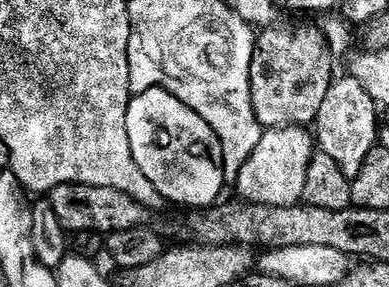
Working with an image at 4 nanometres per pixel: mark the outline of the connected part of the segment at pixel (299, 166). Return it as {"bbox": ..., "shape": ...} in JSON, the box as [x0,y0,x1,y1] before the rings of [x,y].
{"bbox":[236,125,317,208],"shape":[[[304,125],[268,128],[237,175],[236,194],[242,201],[257,205],[290,208],[302,203],[306,192],[307,170],[315,155],[317,143],[312,131]]]}

